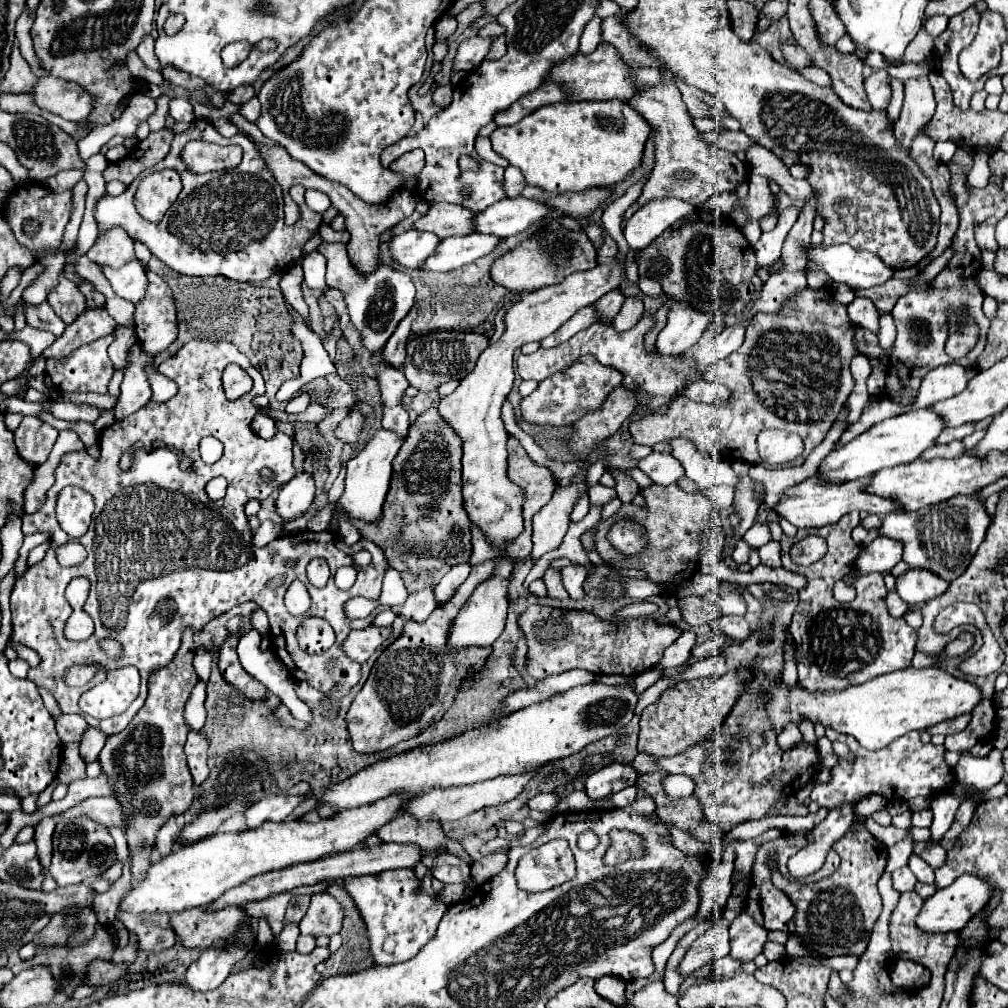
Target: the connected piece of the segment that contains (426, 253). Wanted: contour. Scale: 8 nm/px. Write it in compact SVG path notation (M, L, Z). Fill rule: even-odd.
M412 229L412 231L406 231L392 239L390 251L392 251L392 257L400 265L420 269L424 265L424 261L436 251L438 243L440 243L440 239L434 233Z

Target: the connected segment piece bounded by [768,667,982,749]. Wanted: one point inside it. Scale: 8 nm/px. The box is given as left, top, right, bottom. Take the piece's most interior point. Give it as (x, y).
(877, 712)

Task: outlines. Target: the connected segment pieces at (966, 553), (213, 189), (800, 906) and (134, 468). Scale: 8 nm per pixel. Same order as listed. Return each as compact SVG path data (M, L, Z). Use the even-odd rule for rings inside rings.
M968 495L954 497L950 501L942 501L938 505L910 513L892 513L884 517L882 527L876 531L869 531L858 525L852 531L852 538L858 545L866 546L876 537L892 537L904 545L904 561L910 567L922 567L938 573L946 581L954 581L954 577L960 577L966 571L966 565L972 561L976 549L980 547L990 523L992 519L984 513L982 503Z
M192 121L192 125L174 135L170 153L154 167L146 169L142 177L134 179L134 183L118 197L104 195L100 197L94 217L100 231L106 231L114 225L122 227L132 239L140 239L146 247L168 267L182 275L224 275L236 281L264 281L272 273L284 271L294 259L300 257L304 243L310 235L320 227L322 215L308 209L304 205L304 187L290 187L290 197L300 207L300 219L294 225L286 225L284 221L284 193L278 185L276 177L268 169L258 145L246 137L244 133L234 135L232 139L224 139L210 121ZM204 139L220 145L240 145L244 149L244 159L238 167L216 173L192 173L182 161L182 149L188 141ZM172 167L180 173L184 189L174 205L166 211L160 223L152 223L140 217L134 209L134 193L148 173L158 169Z
M860 829L856 833L846 833L834 843L834 851L840 855L842 863L838 871L818 883L792 883L780 873L774 871L772 883L784 891L796 907L794 925L806 949L814 949L822 957L832 955L862 955L870 941L870 929L874 927L880 911L882 901L878 893L878 879L884 873L888 861L888 849L880 843L872 833Z
M202 339L188 341L176 355L164 359L156 371L172 379L178 385L178 393L164 403L148 403L130 417L116 421L112 427L106 427L100 433L100 459L92 459L86 451L62 455L54 471L56 483L48 489L46 501L36 513L24 513L24 533L48 533L50 549L46 551L46 557L28 569L14 585L10 595L12 639L38 651L42 665L46 665L50 693L64 714L78 713L77 704L83 691L106 681L110 671L134 665L142 677L142 687L136 701L114 719L98 721L89 715L84 717L89 726L96 727L110 737L122 731L134 713L144 705L148 677L174 659L182 643L182 633L188 627L194 633L200 633L208 621L232 609L236 603L256 601L270 619L274 653L286 665L290 675L294 679L306 679L314 689L318 689L324 695L324 705L338 703L360 681L360 665L350 661L341 649L342 641L348 637L348 633L354 629L366 629L374 615L382 609L392 609L400 617L414 617L414 621L424 623L438 607L434 587L428 585L420 591L414 591L402 605L380 607L366 619L346 619L342 609L350 597L380 597L382 575L388 565L382 557L382 551L372 541L360 539L362 547L372 553L372 563L358 569L356 583L346 591L334 585L334 573L338 567L352 565L354 551L340 539L336 547L334 535L330 531L300 531L282 539L274 539L264 547L252 545L252 533L244 515L246 501L255 496L261 496L261 500L264 500L278 485L294 477L294 439L278 431L266 441L250 429L250 421L256 415L252 397L264 393L262 375L232 343L214 343ZM228 363L240 365L254 381L254 387L248 395L233 401L226 398L220 381L220 375ZM202 437L216 437L224 445L224 455L212 465L206 465L198 453L198 443ZM128 441L140 441L147 451L144 448L135 451L130 469L120 471L118 461L122 451L128 451L134 445ZM172 447L182 449L196 463L196 471L180 471L178 457L172 453ZM266 467L276 475L272 481L260 481L258 477L260 469ZM218 475L226 477L228 493L224 499L212 501L206 493L206 483ZM66 485L82 487L94 497L96 505L88 531L74 539L86 547L88 557L84 563L74 567L62 567L54 555L58 545L72 541L72 537L60 529L54 511L58 491ZM314 557L326 559L332 571L326 587L322 589L312 587L306 579L306 565ZM288 561L294 561L296 565L290 569ZM72 577L86 577L92 585L84 611L94 619L96 631L86 643L70 643L64 637L64 623L72 613L72 607L64 597L64 589ZM294 579L300 579L312 597L312 607L304 617L292 617L284 603L280 603ZM306 617L326 619L336 633L336 645L322 655L308 655L298 645L296 631ZM282 637L286 647L282 647ZM104 639L116 639L122 645L122 657L106 657L100 645ZM88 657L96 659L96 664L100 667L98 677L94 677L94 681L83 688L66 687L62 681L64 671Z

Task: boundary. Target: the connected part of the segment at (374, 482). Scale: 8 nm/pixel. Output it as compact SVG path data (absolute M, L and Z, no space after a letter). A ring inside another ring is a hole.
M378 429L374 437L368 441L368 445L346 463L346 487L342 497L336 501L336 505L344 507L352 517L362 519L366 523L376 523L382 513L382 503L390 485L390 473L392 473L392 459L396 457L398 449L402 447L404 439L388 429Z

